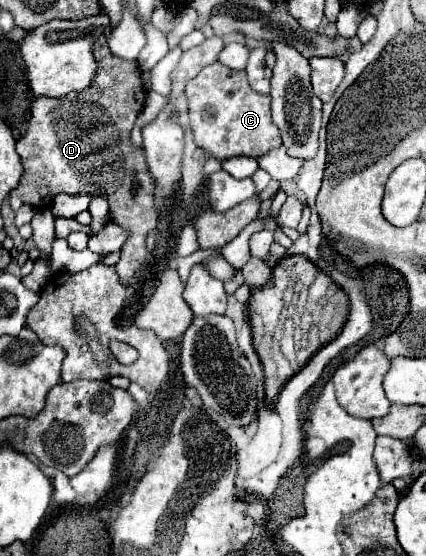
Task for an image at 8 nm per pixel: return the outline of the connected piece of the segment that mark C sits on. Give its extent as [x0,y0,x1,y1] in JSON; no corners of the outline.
[185,63,282,161]

